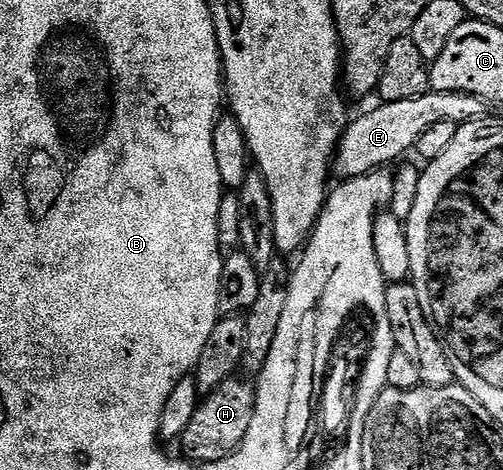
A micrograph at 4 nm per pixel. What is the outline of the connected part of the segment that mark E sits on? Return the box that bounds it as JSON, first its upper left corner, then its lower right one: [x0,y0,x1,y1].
[331,91,487,178]

